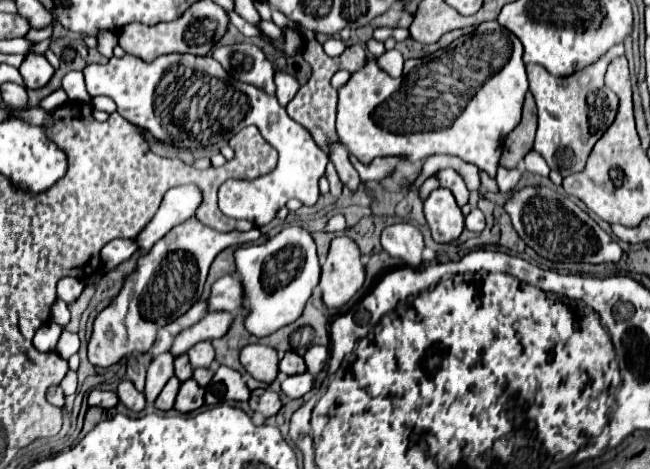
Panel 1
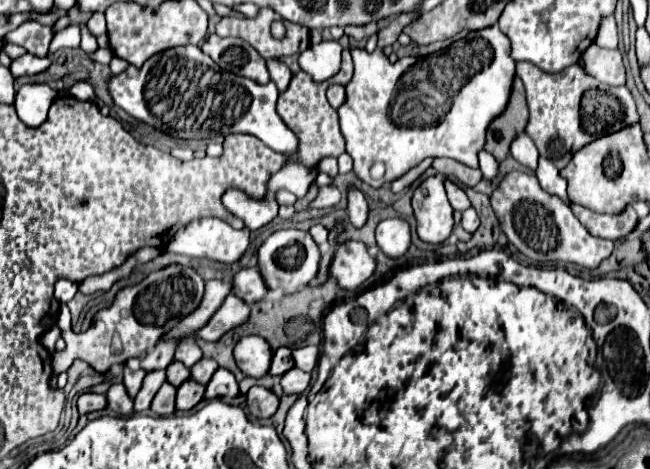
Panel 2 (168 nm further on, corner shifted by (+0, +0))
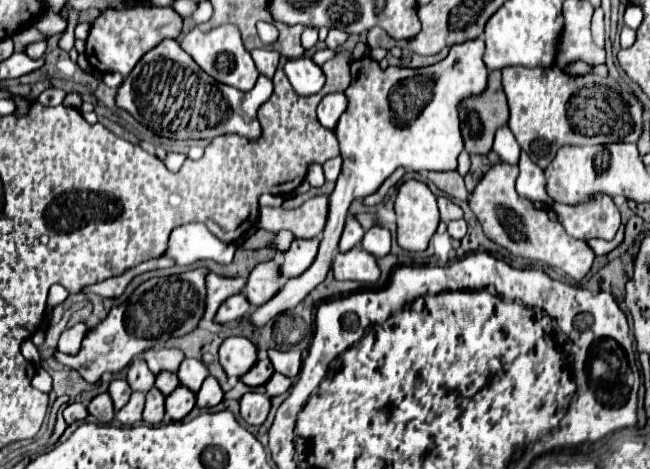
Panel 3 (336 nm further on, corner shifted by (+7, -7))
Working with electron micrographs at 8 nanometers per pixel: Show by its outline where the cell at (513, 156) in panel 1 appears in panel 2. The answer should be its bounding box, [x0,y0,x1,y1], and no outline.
[484,77,528,161]

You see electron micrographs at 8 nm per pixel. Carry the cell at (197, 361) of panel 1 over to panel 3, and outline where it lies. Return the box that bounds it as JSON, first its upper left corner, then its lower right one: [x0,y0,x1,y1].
[145,348,185,374]

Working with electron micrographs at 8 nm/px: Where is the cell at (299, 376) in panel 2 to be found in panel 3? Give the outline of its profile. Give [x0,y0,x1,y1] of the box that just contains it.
[265,374,293,396]

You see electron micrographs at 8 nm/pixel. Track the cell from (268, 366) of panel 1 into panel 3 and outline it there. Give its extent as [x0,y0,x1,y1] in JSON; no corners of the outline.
[219,336,257,378]

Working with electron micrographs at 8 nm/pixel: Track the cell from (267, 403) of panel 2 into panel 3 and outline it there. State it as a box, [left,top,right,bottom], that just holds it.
[241,392,271,426]

